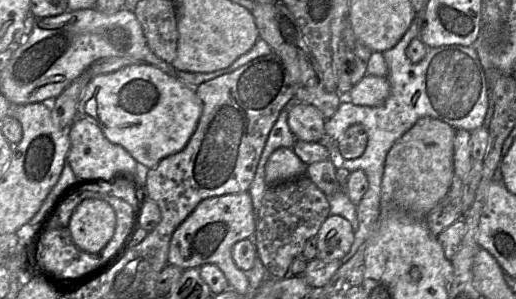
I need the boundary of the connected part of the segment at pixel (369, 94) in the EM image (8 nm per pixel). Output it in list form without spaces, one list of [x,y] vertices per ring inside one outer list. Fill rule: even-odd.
[[[366,74],[350,90],[351,102],[361,106],[380,106],[387,100],[390,91],[387,77]]]

